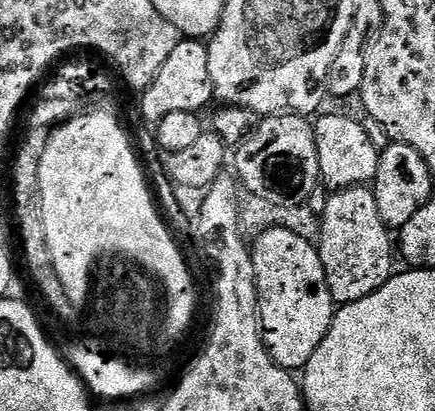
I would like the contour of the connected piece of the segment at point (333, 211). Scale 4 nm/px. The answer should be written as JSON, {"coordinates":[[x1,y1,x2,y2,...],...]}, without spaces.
{"coordinates":[[372,187,343,188,334,191,328,197,326,210,319,216,321,222,321,240,319,239,319,251,323,270,327,278,327,286,333,295,334,305,354,304,359,298,367,298,379,290,379,286,387,283,390,276,394,275,393,256,395,260,395,244,389,241,391,230,379,218,379,206,375,203,375,194]]}

